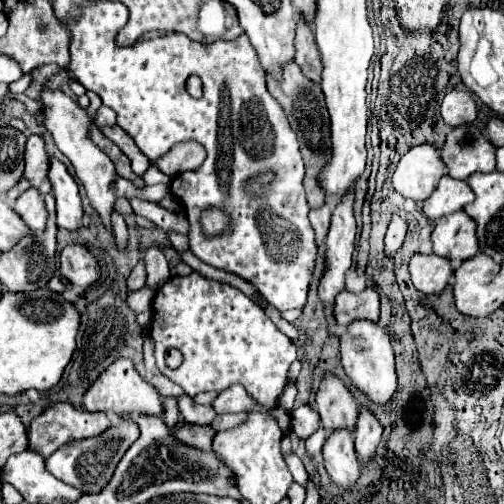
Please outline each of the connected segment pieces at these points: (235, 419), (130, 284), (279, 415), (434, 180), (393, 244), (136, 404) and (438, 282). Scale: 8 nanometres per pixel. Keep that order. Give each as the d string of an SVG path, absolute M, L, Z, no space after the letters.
M241 412L241 414L223 414L223 416L217 416L211 426L213 426L215 430L225 430L225 428L237 426L241 420L243 420L243 412Z
M139 262L133 270L131 270L131 274L129 274L129 278L127 278L127 288L129 288L129 292L135 292L135 290L141 290L143 286L145 286L145 268L143 268L143 262Z
M277 407L273 410L270 410L269 414L275 416L275 419L277 420L283 434L287 435L290 432L290 428L291 428L290 413L285 409L283 409L282 407Z
M419 144L399 160L393 174L393 188L403 198L423 202L429 198L443 176L445 166L437 148L429 144Z
M395 214L389 228L387 228L387 234L385 234L385 256L387 258L393 258L399 252L403 240L405 240L405 232L407 232L405 218Z
M119 358L115 360L107 370L99 374L99 378L87 388L83 394L83 408L89 412L97 410L113 410L117 414L129 414L129 412L139 412L139 414L161 414L161 396L157 390L147 384L135 370L133 362L129 358Z
M415 254L409 262L409 272L413 286L423 294L439 294L453 274L449 260L435 254Z

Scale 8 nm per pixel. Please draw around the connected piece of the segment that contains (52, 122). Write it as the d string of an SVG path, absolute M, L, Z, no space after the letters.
M43 88L41 92L41 98L39 102L43 104L43 110L41 110L41 116L43 116L43 124L45 128L51 132L53 140L55 140L55 146L71 160L73 168L75 168L75 174L79 178L79 182L83 184L85 192L87 192L87 198L93 206L93 210L97 212L97 216L101 218L103 226L113 232L113 224L111 224L111 214L115 212L115 202L117 198L139 198L139 200L151 200L151 202L159 202L163 200L167 194L169 194L169 188L165 184L155 184L155 186L143 186L143 188L137 188L131 180L123 178L117 174L115 170L115 164L111 162L111 158L99 150L99 146L91 140L91 118L87 114L85 108L81 108L71 96L67 96L65 92L61 90L51 90L51 88Z

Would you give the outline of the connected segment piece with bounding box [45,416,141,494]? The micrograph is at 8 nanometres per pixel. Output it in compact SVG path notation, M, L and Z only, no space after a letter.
M121 416L121 422L117 426L107 428L99 436L85 438L85 440L73 440L73 442L61 446L57 452L53 452L45 460L47 470L55 478L59 478L59 480L63 480L63 482L79 488L83 494L97 494L103 486L107 486L107 482L113 476L115 466L119 464L119 460L123 458L123 454L127 452L127 448L139 438L139 434L141 432L139 432L137 422L129 420L127 416Z

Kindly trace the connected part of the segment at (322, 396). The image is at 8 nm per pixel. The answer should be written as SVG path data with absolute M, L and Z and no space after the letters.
M327 376L317 390L315 402L319 408L321 424L327 432L335 432L335 430L355 432L359 408L351 392L339 378Z

